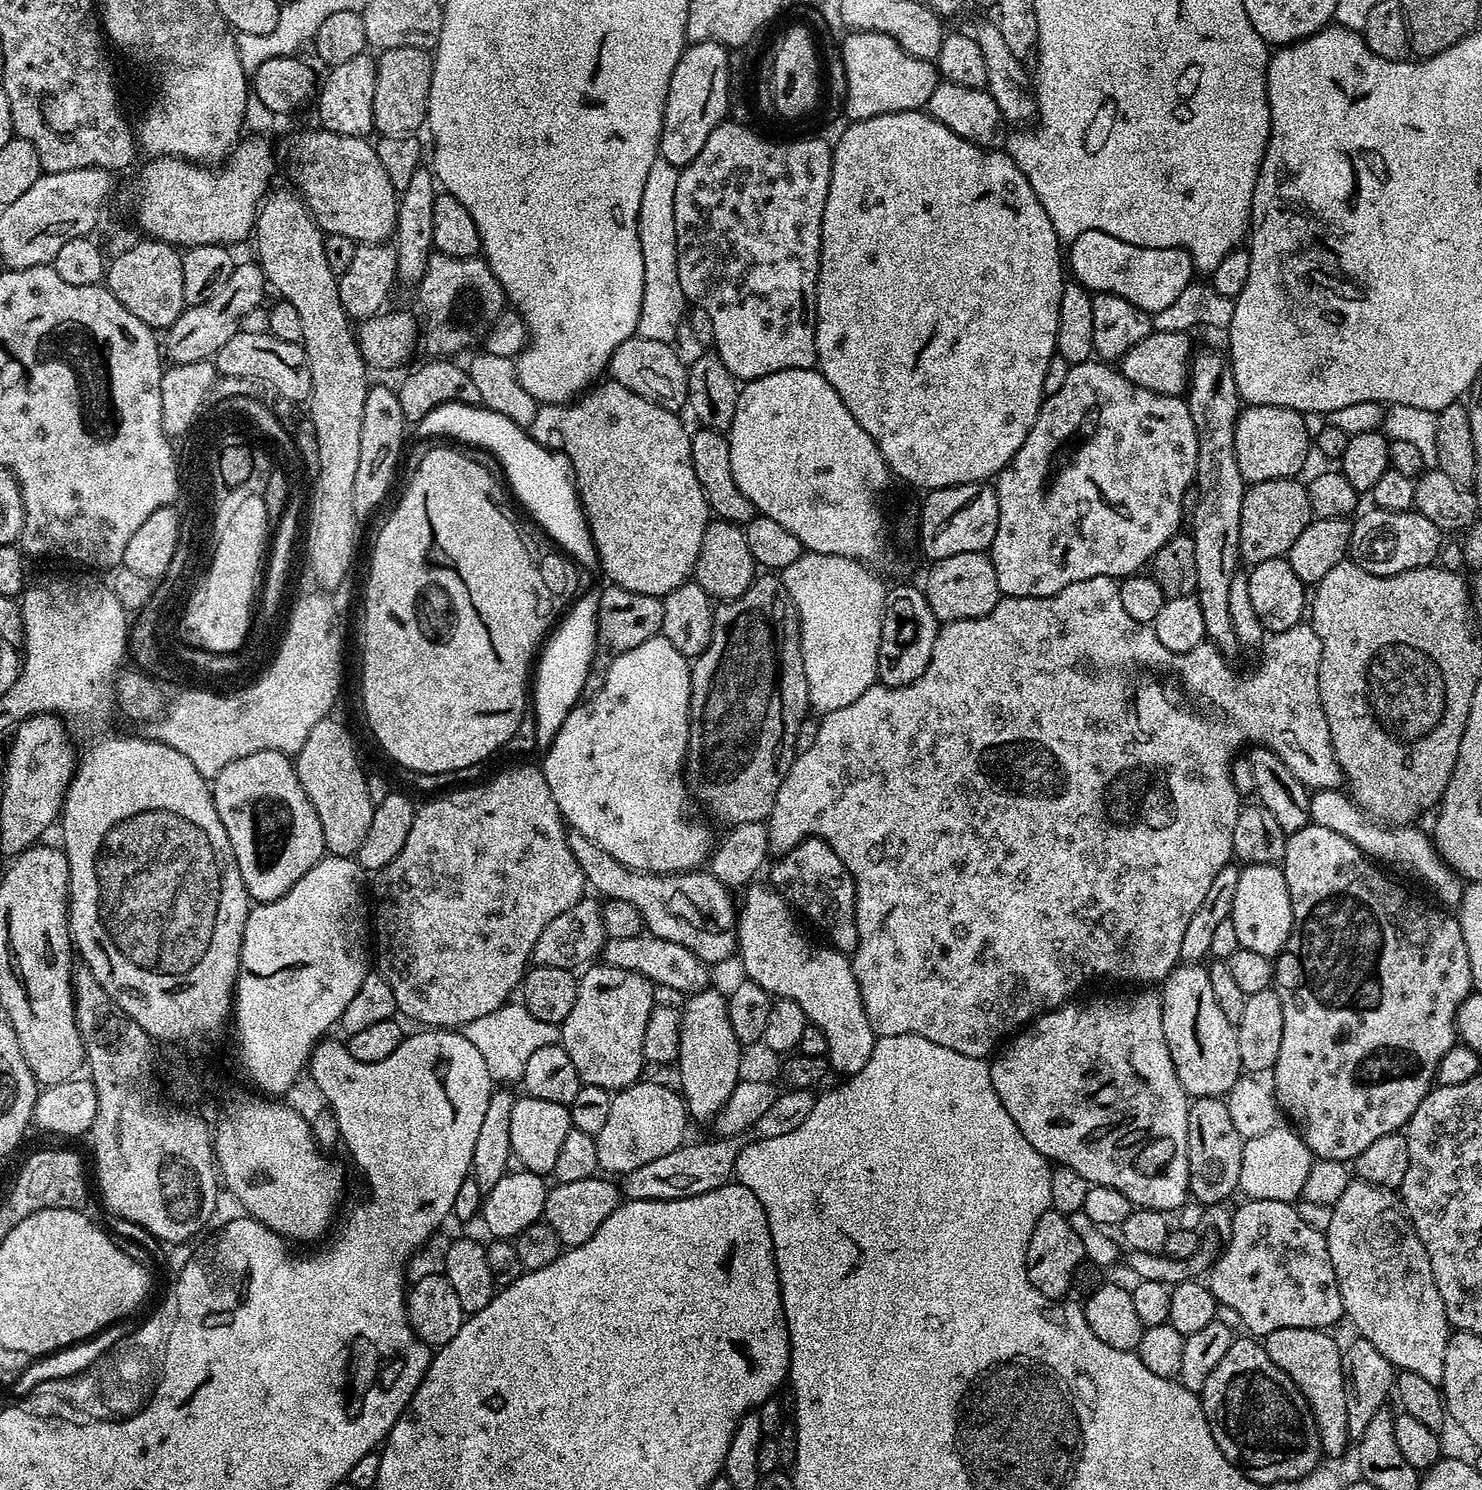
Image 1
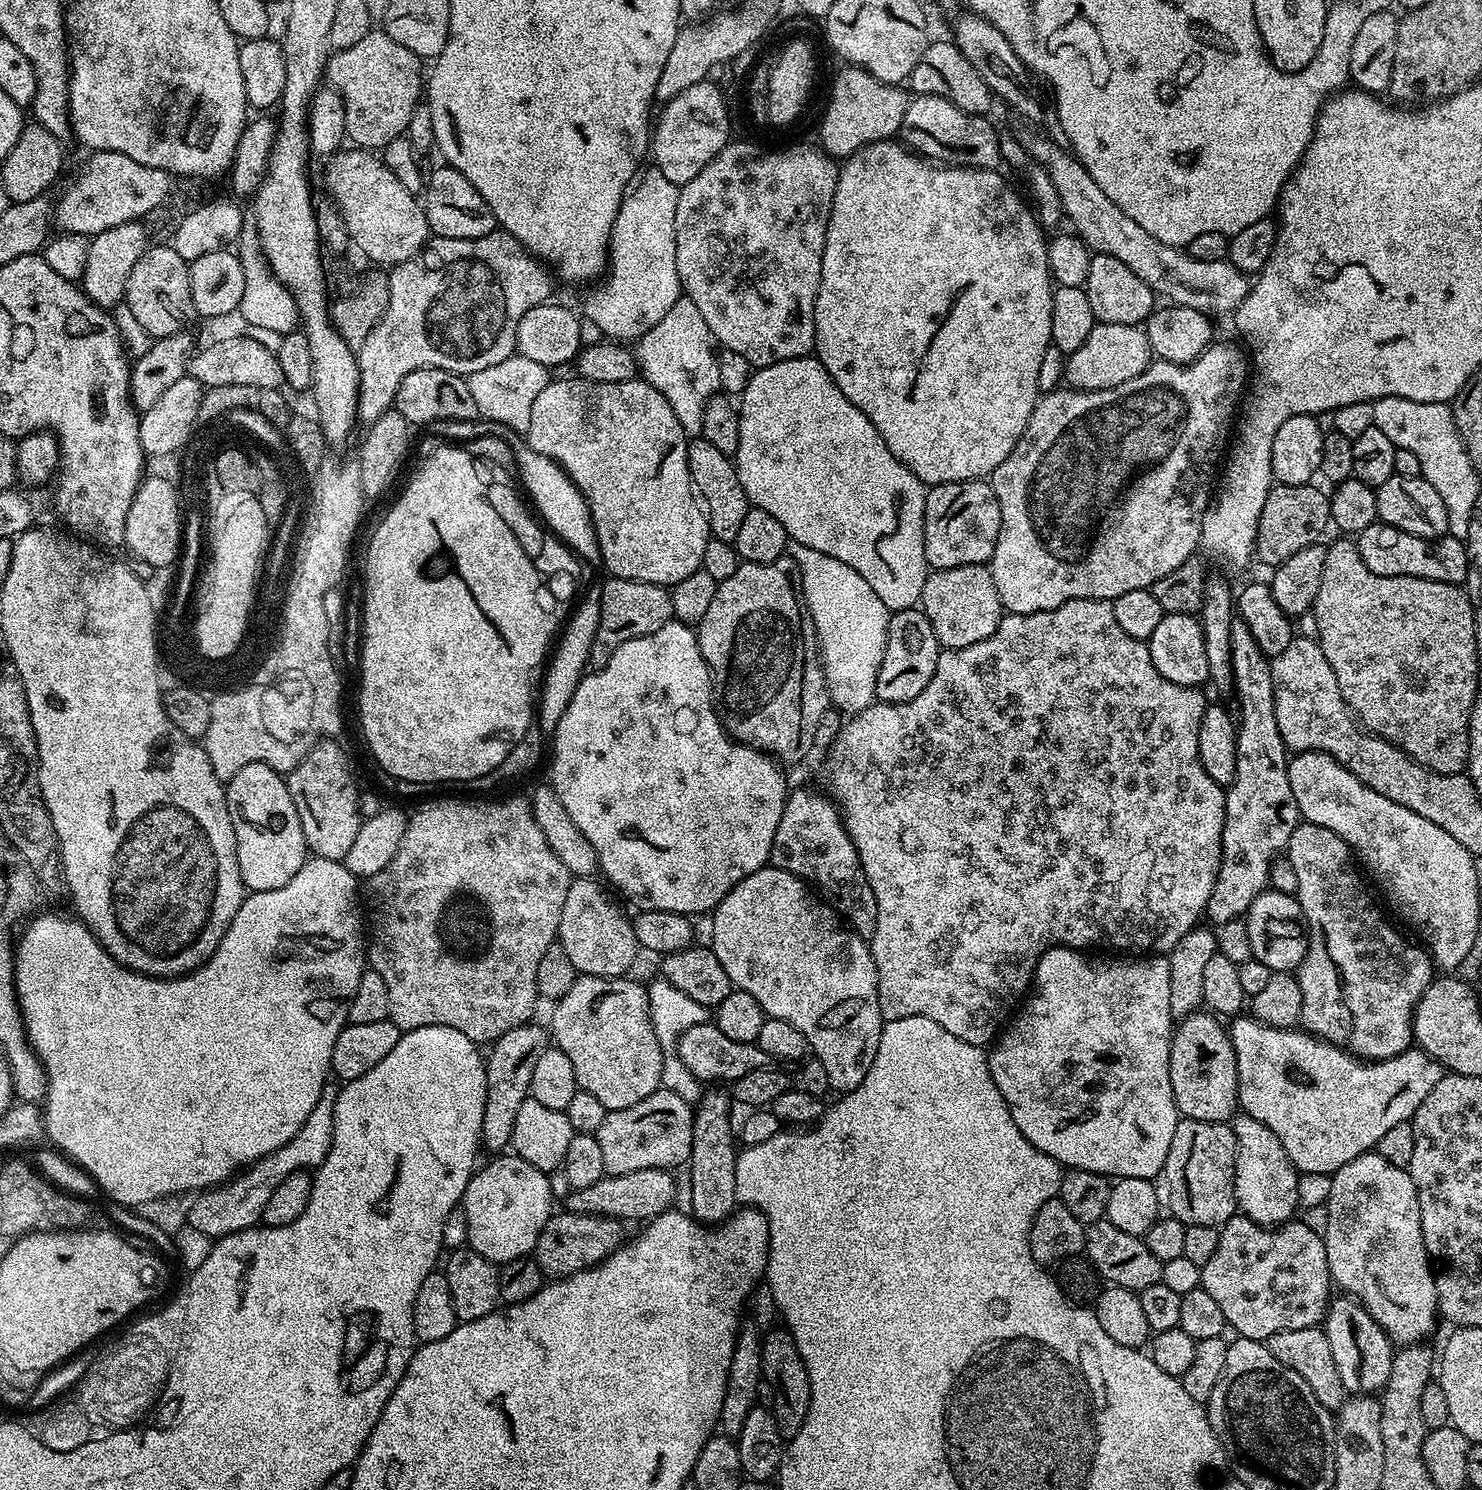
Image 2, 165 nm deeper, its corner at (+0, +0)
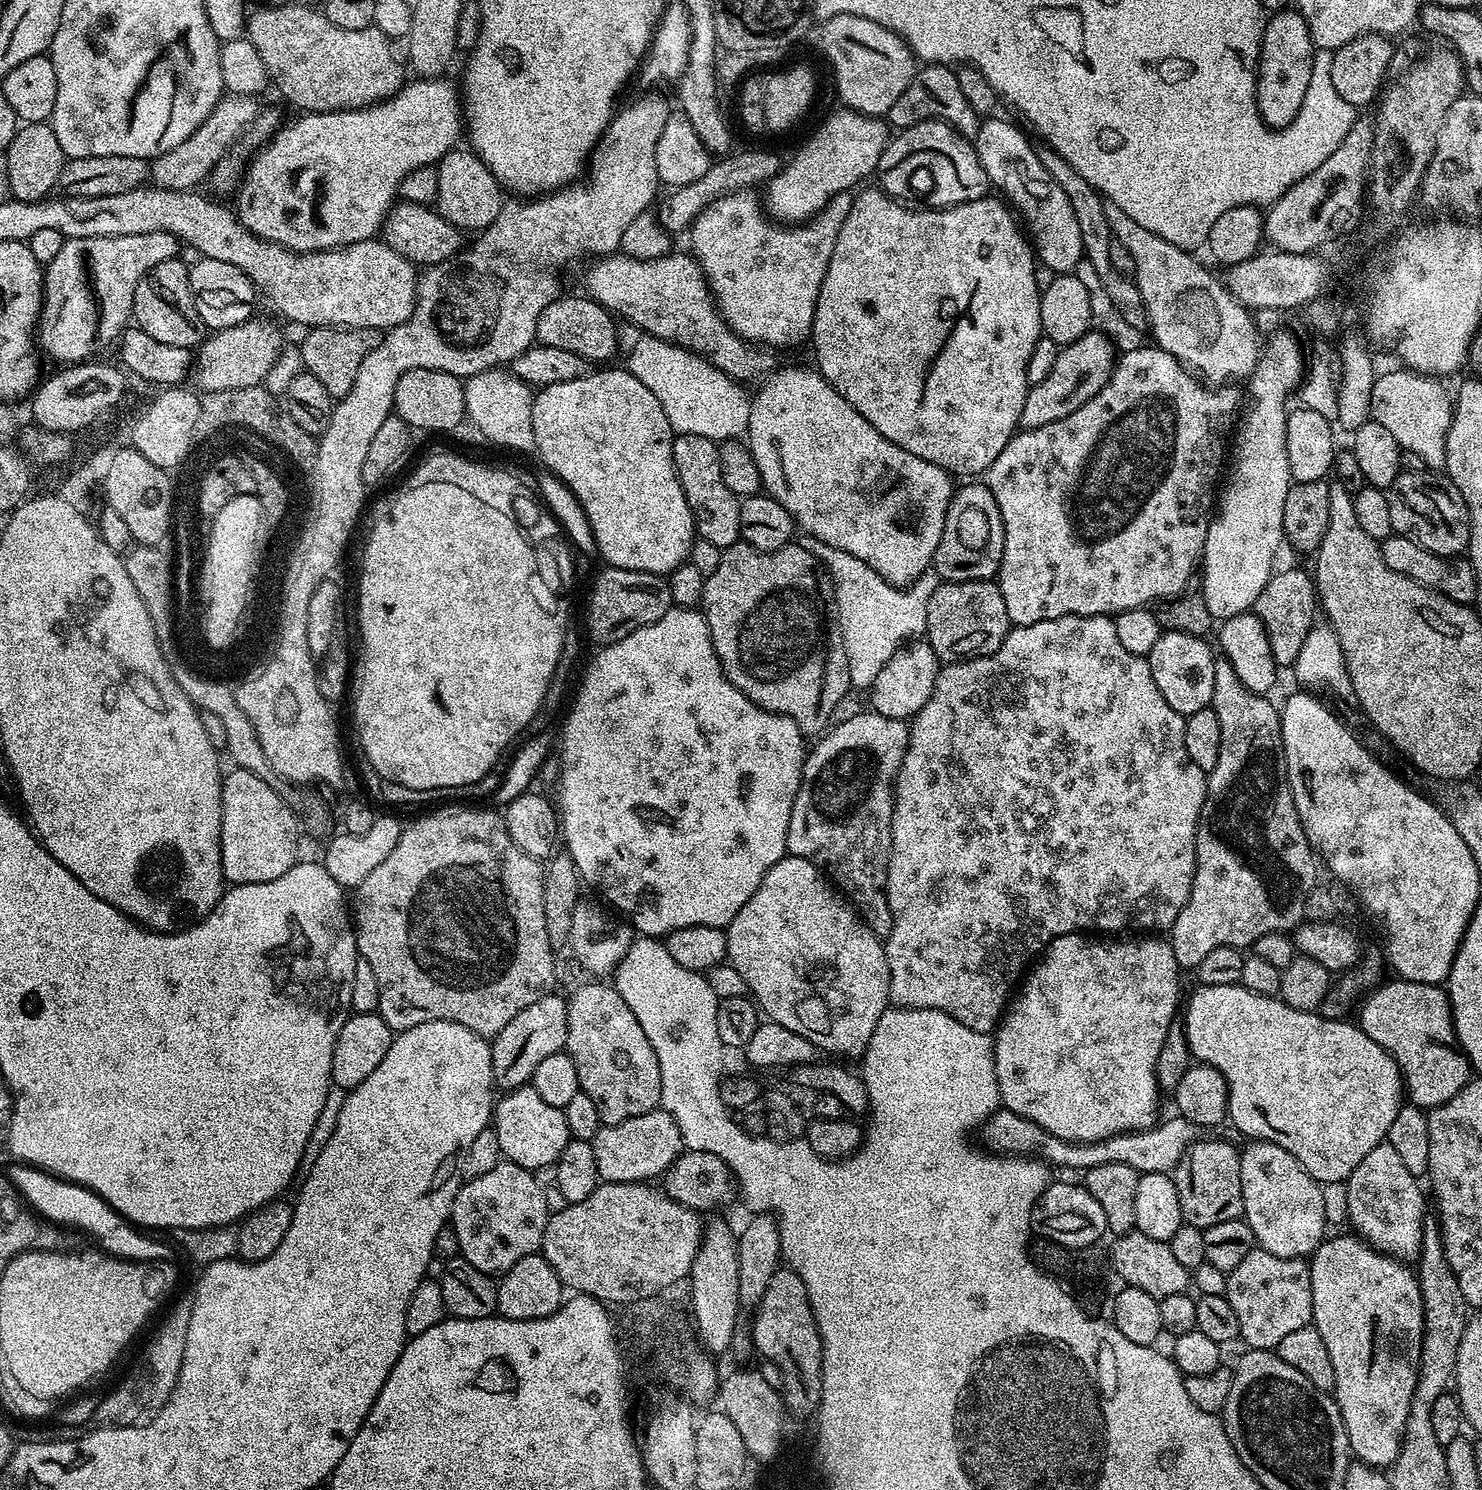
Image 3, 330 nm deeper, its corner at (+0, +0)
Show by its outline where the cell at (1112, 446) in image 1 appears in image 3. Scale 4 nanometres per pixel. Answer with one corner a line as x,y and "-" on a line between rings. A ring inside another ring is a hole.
1139,346
1123,353
1117,359
1106,386
1102,386
1102,390
1098,390
1098,394
1094,394
1090,402
1078,406
1074,414
1066,414
1066,418
1058,418
1058,422
1050,422
1047,426
1017,431
1016,435
1010,438
1010,442
1006,442
1002,454
998,454
998,458
994,458
988,468
986,483
1002,514
1004,549
998,583
1002,598
1006,601
1006,614
1012,619
1013,625
1046,622
1050,618
1063,616
1112,616
1131,608
1151,605
1151,600
1164,602
1175,598
1189,587
1188,579
1195,568
1197,571
1204,555
1208,521
1214,511
1214,493
1226,464
1230,437
1233,435
1238,409
1242,404
1241,389
1239,392
1236,388
1239,387
1209,386
1189,372
1180,364
1178,358
1174,358
1166,350
1155,346

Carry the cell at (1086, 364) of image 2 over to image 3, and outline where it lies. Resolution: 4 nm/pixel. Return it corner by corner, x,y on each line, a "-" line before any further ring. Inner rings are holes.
1090,330
1082,334
1082,338
1063,345
1050,374
1046,374
1042,382
1029,387
1026,402
1022,406
1020,428
1047,426
1050,422
1058,422
1058,418
1066,418
1066,414
1074,414
1078,406
1090,402
1090,398
1094,398
1094,394
1098,394
1102,386
1106,386
1113,368
1116,367
1117,359
1116,345
1111,337
1099,330

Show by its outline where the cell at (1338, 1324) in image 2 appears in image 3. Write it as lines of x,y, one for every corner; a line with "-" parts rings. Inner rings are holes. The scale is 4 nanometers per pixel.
1355,1234
1349,1236
1329,1235
1317,1246
1310,1256
1308,1269
1310,1270
1310,1290
1312,1291
1312,1324
1322,1334
1322,1342
1326,1342
1326,1351
1330,1353
1330,1362
1334,1365
1334,1382
1336,1391
1334,1399
1342,1414
1342,1422
1346,1426
1348,1447
1351,1455
1361,1464
1368,1464
1372,1468
1381,1470
1391,1469
1400,1453
1406,1430
1406,1418
1410,1418
1410,1402
1414,1398
1416,1378
1420,1370
1420,1351
1424,1338
1424,1295
1420,1289
1420,1278
1415,1271
1412,1272
1407,1263
1397,1260
1395,1256
1388,1256
1371,1247

